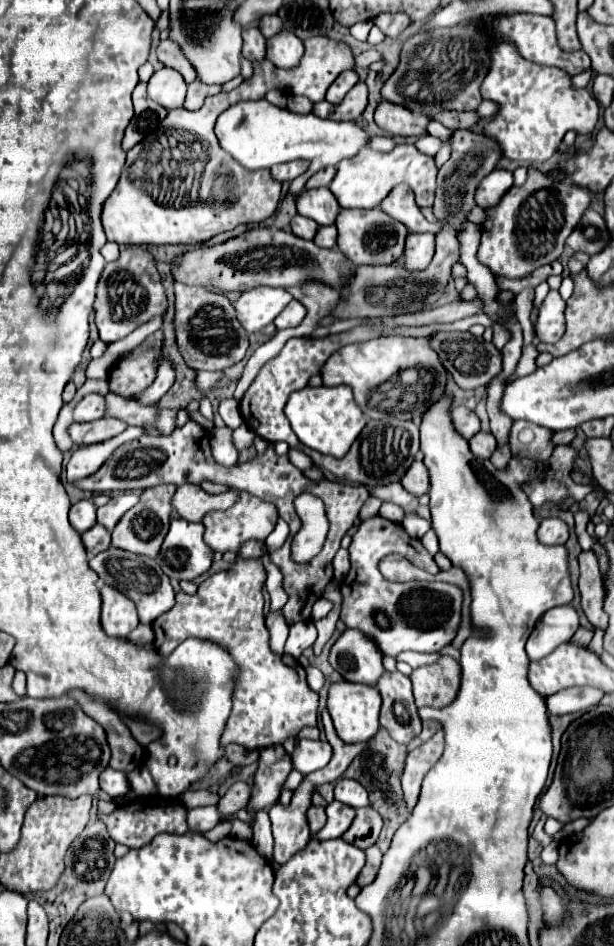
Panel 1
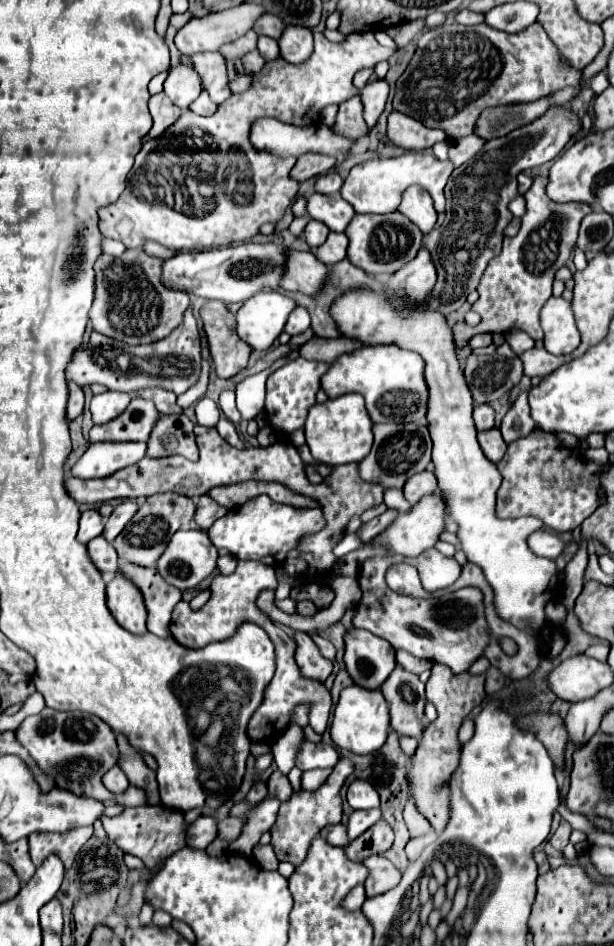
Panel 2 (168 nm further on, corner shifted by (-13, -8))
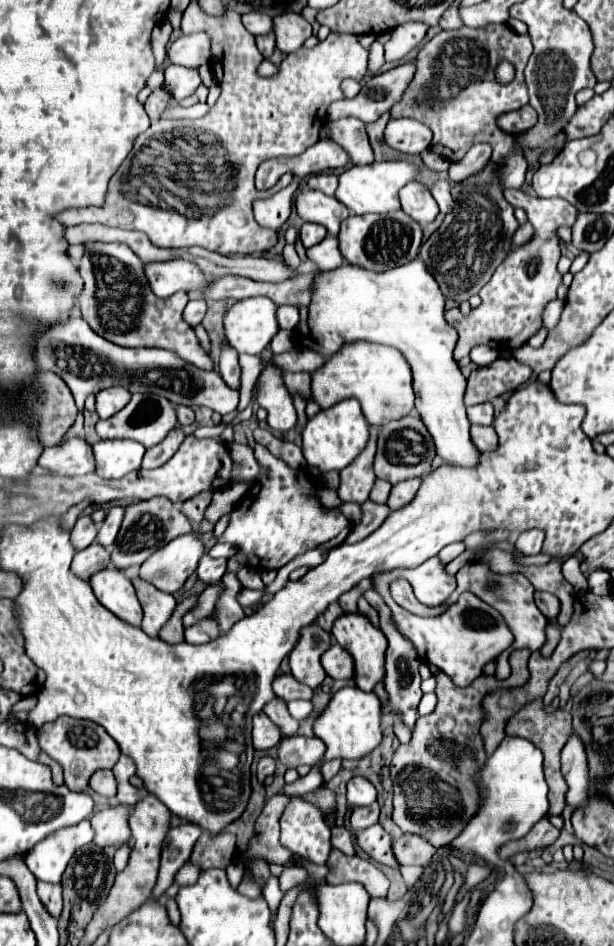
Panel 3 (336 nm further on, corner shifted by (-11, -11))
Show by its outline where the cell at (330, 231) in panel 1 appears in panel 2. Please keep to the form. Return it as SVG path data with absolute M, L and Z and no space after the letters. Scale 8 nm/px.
M330 233L328 239L322 243L322 247L316 249L316 257L322 263L334 265L334 263L346 259L346 247L348 247L348 239L344 233Z

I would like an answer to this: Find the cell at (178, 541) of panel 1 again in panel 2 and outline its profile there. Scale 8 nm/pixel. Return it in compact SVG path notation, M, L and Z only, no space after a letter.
M180 529L172 535L164 555L160 555L156 569L164 577L166 583L174 585L180 591L196 587L202 579L206 579L214 569L216 569L216 559L218 559L218 549L210 543L208 533L202 529Z

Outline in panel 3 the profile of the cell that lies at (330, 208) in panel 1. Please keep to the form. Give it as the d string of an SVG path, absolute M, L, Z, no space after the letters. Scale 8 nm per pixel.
M314 190L300 192L296 196L296 210L304 222L322 224L332 236L338 234L342 220L348 218L348 208L344 204L340 204L332 196Z

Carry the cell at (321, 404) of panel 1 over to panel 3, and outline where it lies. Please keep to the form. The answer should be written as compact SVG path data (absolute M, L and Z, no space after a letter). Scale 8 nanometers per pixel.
M356 398L342 400L336 406L330 406L326 410L320 410L316 416L312 416L302 432L302 452L310 466L316 466L320 472L328 470L342 470L346 468L368 444L370 428L364 420L364 414L360 410L360 402Z

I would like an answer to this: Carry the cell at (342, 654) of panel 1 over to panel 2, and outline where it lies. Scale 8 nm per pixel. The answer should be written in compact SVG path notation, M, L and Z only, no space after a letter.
M348 629L344 635L344 663L348 675L364 689L378 689L396 667L394 647L364 629Z

